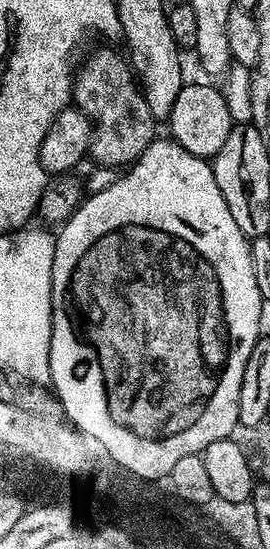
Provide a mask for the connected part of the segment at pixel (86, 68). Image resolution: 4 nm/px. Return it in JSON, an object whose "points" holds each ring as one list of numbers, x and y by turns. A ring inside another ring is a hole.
{"points":[[94,50,86,58,86,63,77,67,72,78,72,102,79,110,83,110,88,120,94,125,94,134,90,138,91,159,95,158,99,167,126,168,138,161,154,142,156,137,156,120,148,108,141,85,136,81,136,75,127,59,114,50]]}

